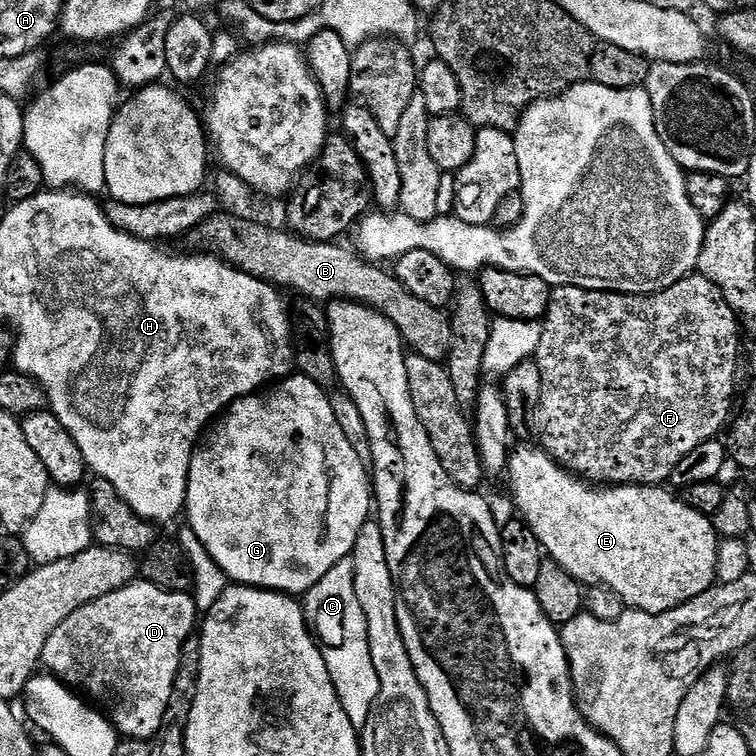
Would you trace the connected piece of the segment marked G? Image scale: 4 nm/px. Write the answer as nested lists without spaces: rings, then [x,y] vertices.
[[[293,374],[259,394],[243,396],[241,400],[235,400],[211,425],[210,431],[199,441],[196,451],[192,453],[188,475],[187,527],[198,538],[198,542],[206,546],[210,558],[222,569],[225,577],[236,584],[267,588],[273,592],[285,594],[307,593],[308,589],[316,585],[339,560],[347,560],[351,557],[354,542],[358,542],[358,534],[373,512],[374,489],[369,469],[362,462],[362,458],[358,458],[354,446],[346,442],[346,434],[342,434],[342,426],[338,426],[338,418],[334,418],[329,393],[303,374]]]

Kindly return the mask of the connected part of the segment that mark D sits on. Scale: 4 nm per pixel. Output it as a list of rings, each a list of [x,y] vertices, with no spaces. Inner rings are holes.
[[[137,578],[122,590],[114,590],[114,594],[106,594],[106,598],[98,598],[74,610],[74,614],[46,638],[42,664],[61,684],[77,693],[85,692],[89,701],[103,709],[121,737],[149,740],[157,736],[166,723],[182,646],[193,635],[195,624],[197,627],[198,609],[188,592],[167,592],[149,580]]]

